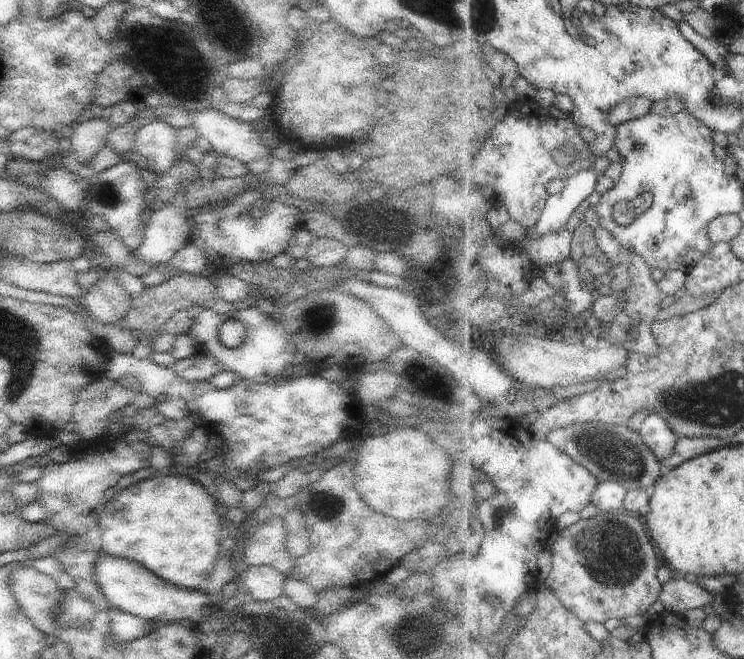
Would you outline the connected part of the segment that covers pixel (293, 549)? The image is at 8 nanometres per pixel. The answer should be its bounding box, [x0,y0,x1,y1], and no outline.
[283,508,309,560]

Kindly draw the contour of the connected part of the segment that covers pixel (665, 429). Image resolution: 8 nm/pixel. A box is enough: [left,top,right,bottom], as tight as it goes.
[640,413,680,460]

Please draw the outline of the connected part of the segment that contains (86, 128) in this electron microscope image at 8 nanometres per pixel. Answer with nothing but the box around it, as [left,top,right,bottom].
[70,118,115,164]

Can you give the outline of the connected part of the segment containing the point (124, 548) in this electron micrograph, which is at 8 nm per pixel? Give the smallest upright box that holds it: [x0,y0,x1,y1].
[95,474,222,589]

